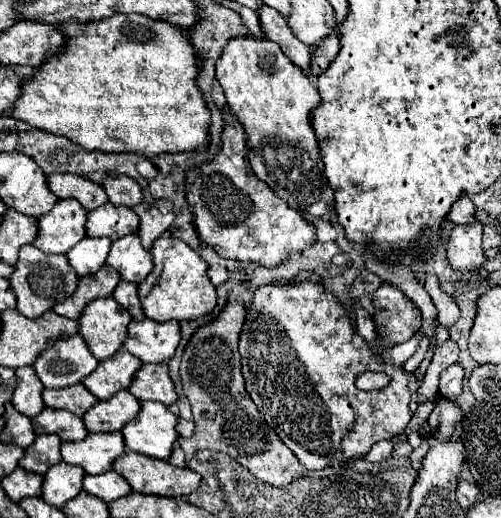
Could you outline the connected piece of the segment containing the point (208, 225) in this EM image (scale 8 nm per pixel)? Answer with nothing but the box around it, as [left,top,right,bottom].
[185,106,315,268]

